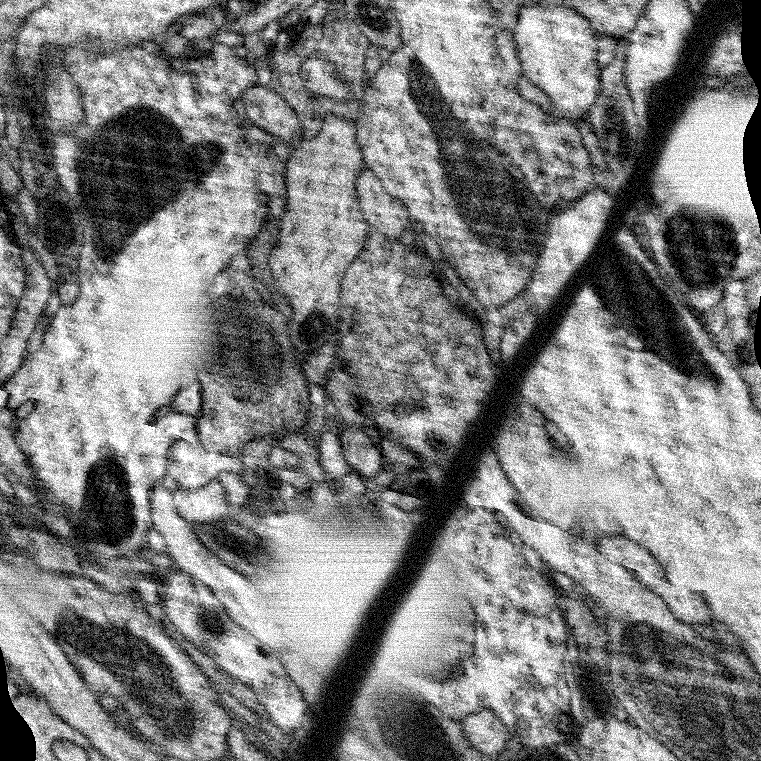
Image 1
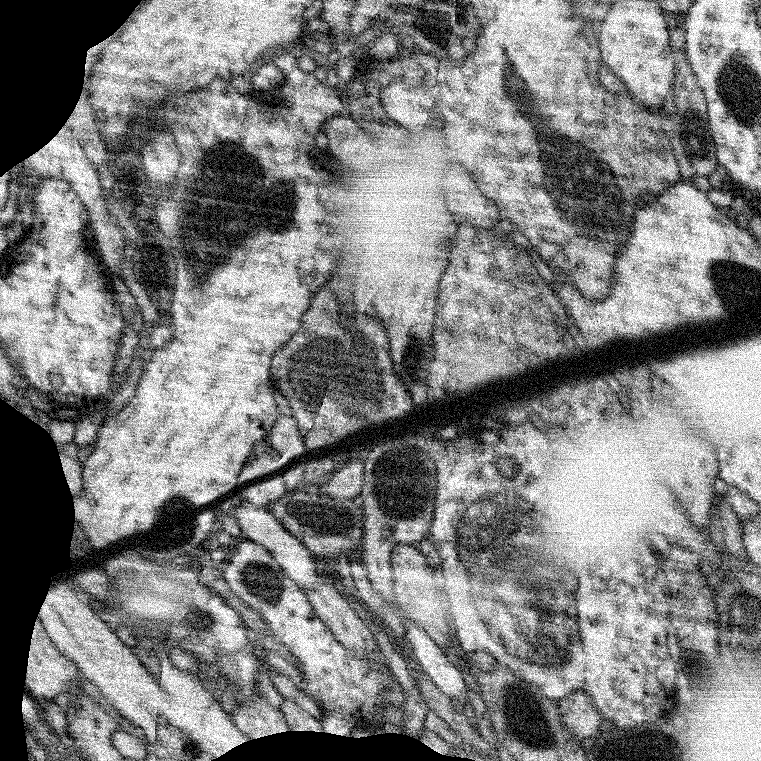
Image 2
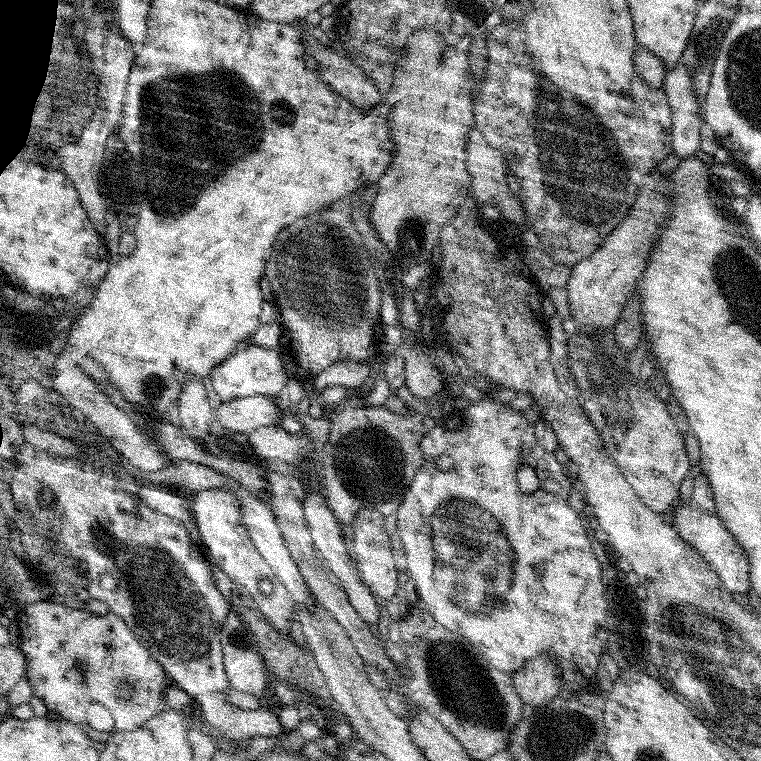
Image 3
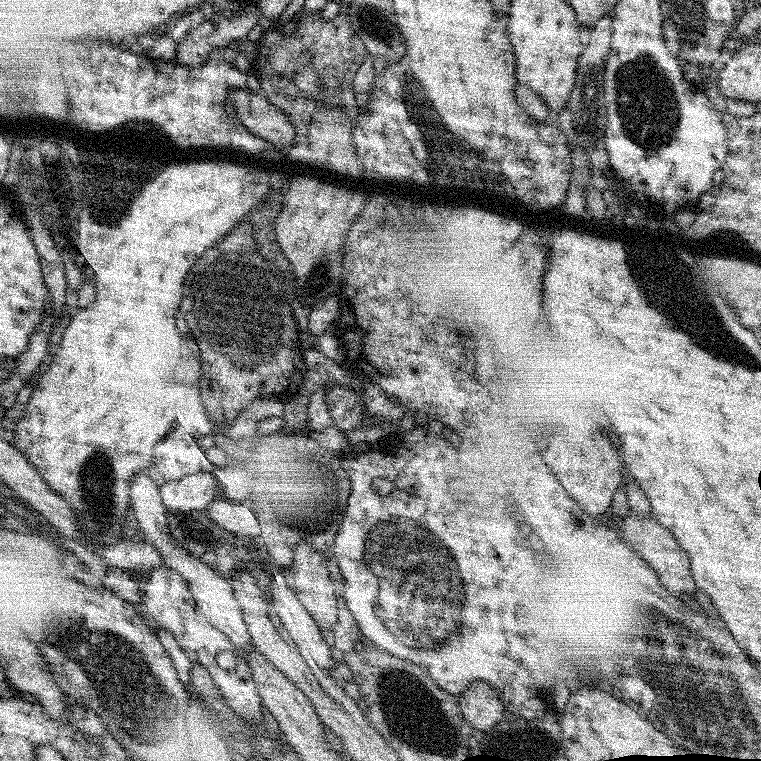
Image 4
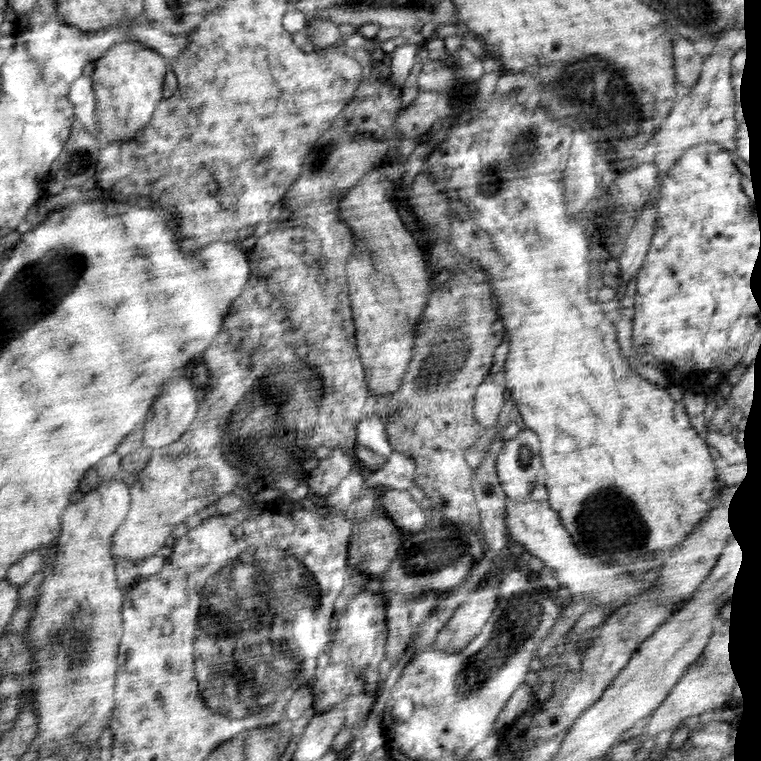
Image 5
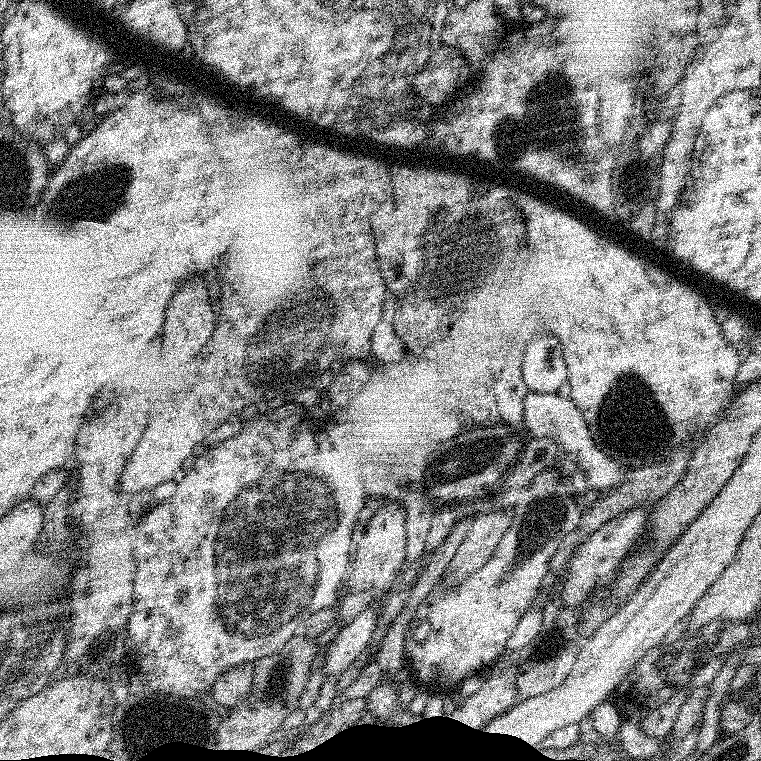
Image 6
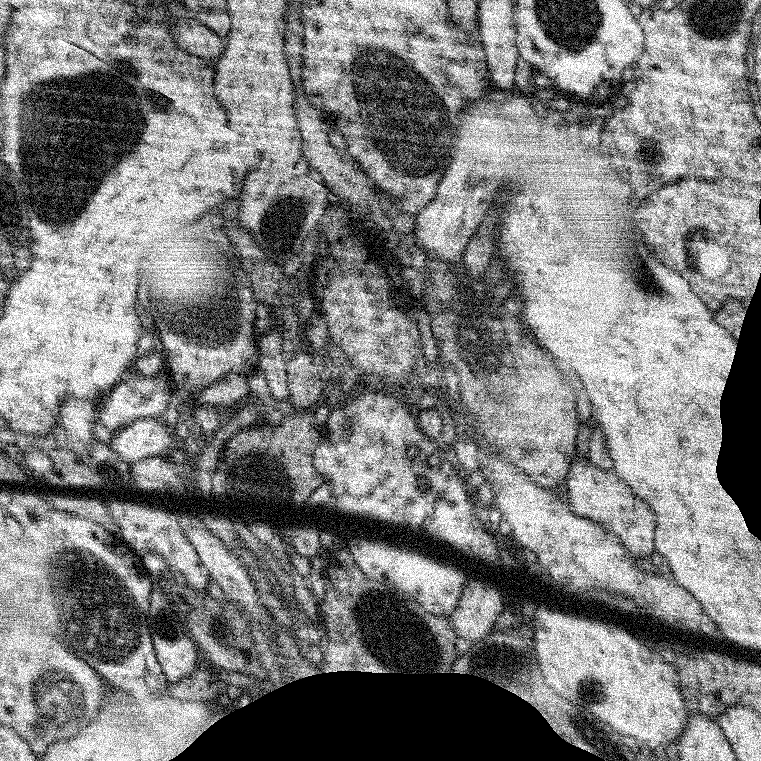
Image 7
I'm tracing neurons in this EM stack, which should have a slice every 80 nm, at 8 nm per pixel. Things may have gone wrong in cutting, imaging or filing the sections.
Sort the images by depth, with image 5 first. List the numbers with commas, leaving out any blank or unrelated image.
5, 6, 2, 1, 4, 3, 7

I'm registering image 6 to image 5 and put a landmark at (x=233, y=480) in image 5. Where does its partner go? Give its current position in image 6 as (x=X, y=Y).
(x=250, y=402)

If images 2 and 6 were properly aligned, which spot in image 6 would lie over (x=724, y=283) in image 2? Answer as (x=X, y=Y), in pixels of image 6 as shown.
(x=107, y=191)

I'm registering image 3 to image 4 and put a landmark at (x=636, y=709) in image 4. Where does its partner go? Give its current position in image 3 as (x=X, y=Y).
(x=685, y=705)

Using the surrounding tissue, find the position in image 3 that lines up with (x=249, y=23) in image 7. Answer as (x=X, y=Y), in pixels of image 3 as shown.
(x=411, y=80)

